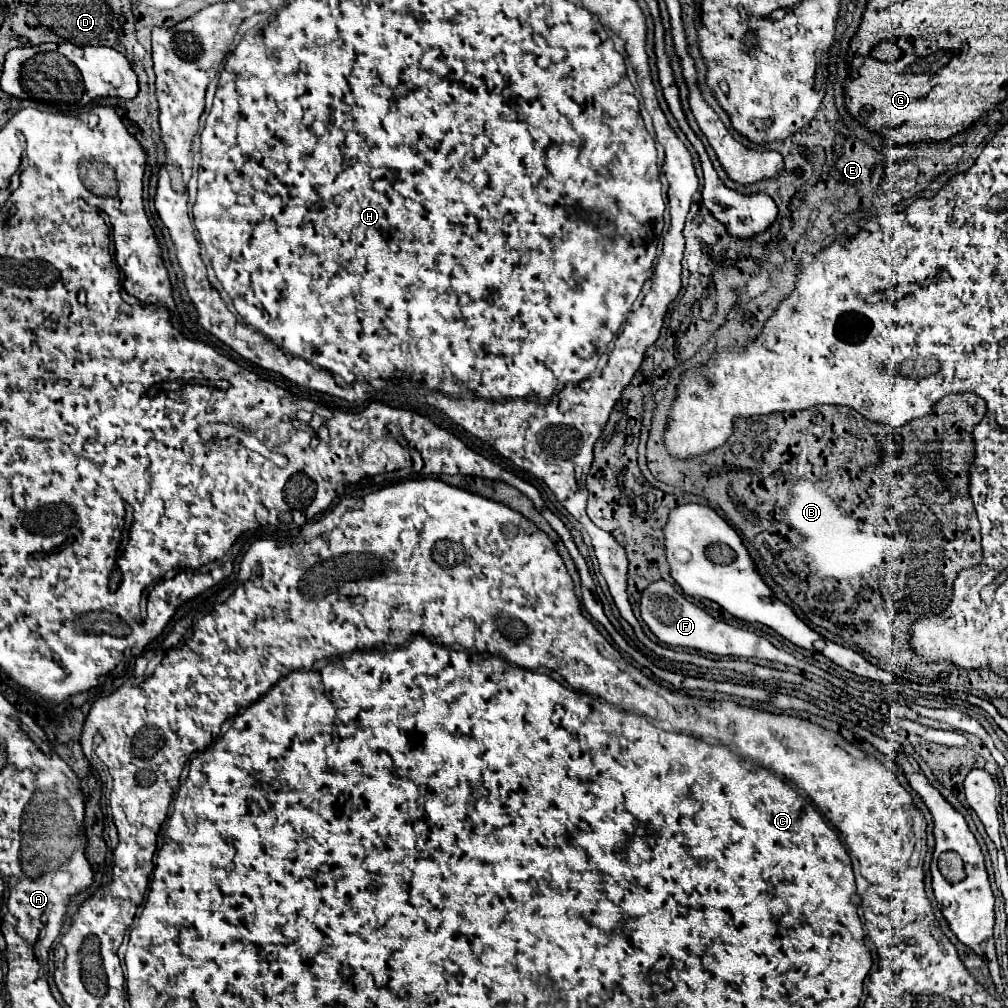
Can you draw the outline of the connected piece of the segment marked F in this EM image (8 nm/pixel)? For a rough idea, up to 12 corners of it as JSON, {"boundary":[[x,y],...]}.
{"boundary":[[664,579],[640,601],[670,647],[806,669],[764,637],[716,621]]}

